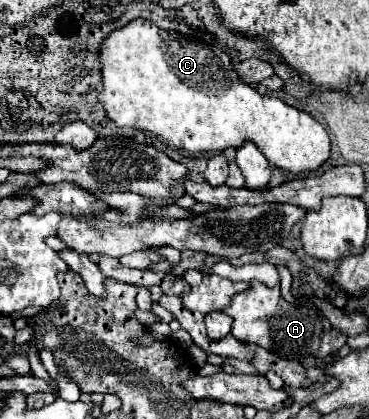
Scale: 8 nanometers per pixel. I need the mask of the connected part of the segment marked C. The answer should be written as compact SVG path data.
M133 19L103 39L99 45L99 63L103 79L99 103L103 105L105 115L119 127L151 131L173 147L181 147L191 153L221 153L229 147L241 147L243 141L253 141L269 159L269 163L291 173L315 171L331 155L329 135L319 121L277 97L261 95L255 87L245 85L237 77L231 65L231 57L205 41L187 37L177 31L163 31L147 19Z

